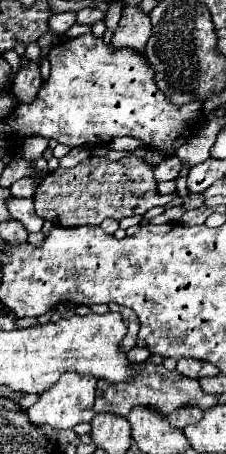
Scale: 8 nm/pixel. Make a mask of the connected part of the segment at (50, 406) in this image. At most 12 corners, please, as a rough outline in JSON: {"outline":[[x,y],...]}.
{"outline":[[65,373],[27,409],[29,421],[73,429],[95,417],[97,379]]}

